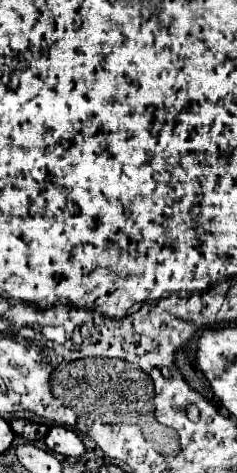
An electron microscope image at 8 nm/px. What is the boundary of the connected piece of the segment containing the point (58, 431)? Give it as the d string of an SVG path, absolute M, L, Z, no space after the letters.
M62 425L50 429L50 433L46 435L46 445L50 451L62 457L80 457L86 453L86 447L80 441L80 437L72 429Z

